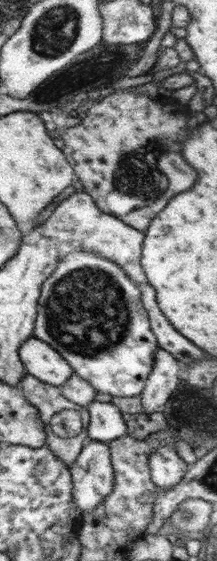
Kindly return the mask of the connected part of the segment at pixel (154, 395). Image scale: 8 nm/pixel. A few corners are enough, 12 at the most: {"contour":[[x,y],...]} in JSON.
{"contour":[[159,348],[142,395],[146,414],[161,411],[182,381],[181,363]]}

